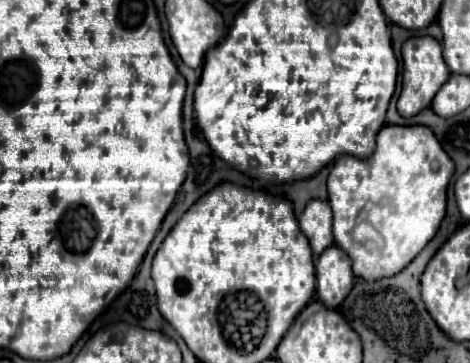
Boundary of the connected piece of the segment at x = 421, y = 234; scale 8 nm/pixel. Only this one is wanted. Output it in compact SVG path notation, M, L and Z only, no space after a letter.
M383 126L377 134L377 148L369 158L339 156L335 160L327 178L329 204L333 208L333 234L335 244L349 254L356 277L373 281L399 274L425 248L445 216L447 184L453 168L451 158L425 126Z

